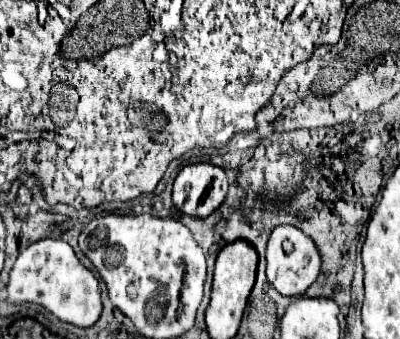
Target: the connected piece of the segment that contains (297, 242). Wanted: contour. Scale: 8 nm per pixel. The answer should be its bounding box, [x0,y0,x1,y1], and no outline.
[266,225,322,297]

